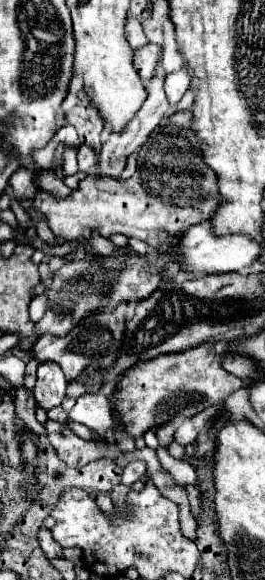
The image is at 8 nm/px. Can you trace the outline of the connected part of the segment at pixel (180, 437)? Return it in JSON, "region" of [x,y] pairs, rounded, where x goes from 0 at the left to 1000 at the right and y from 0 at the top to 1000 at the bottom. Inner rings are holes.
{"region":[[[691,728],[668,741],[660,741],[660,762],[668,766],[683,766],[683,769],[706,769],[706,766],[728,766],[736,762],[736,755],[743,755],[743,748],[751,745],[728,745],[728,738],[721,738],[721,728]]]}

